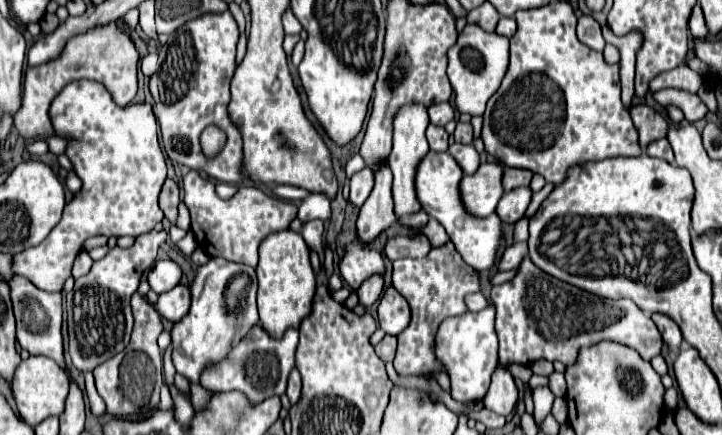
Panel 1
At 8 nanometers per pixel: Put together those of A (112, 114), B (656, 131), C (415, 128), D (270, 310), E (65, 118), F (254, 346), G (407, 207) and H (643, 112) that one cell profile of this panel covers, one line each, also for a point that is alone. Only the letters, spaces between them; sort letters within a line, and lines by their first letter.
A E
B H
C G
D
F

